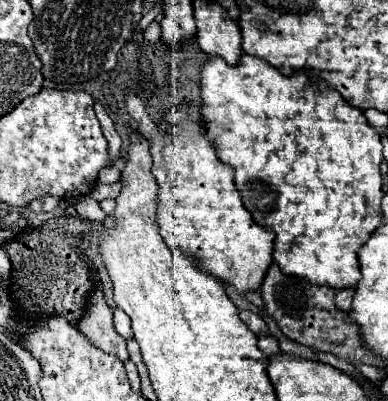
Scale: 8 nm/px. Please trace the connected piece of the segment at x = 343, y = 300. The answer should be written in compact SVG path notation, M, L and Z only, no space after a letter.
M345 288L345 290L337 292L337 304L339 304L339 308L343 308L343 312L351 310L353 294L355 294L355 288Z

